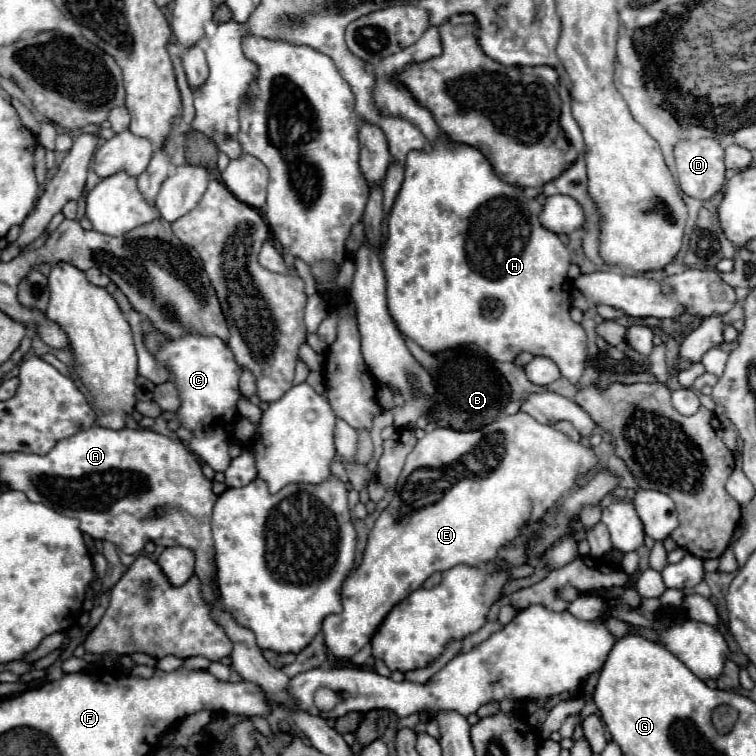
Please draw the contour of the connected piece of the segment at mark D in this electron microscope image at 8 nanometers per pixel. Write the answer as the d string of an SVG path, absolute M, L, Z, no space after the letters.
M679 140L673 156L679 186L687 196L709 200L725 184L723 148L713 140Z

